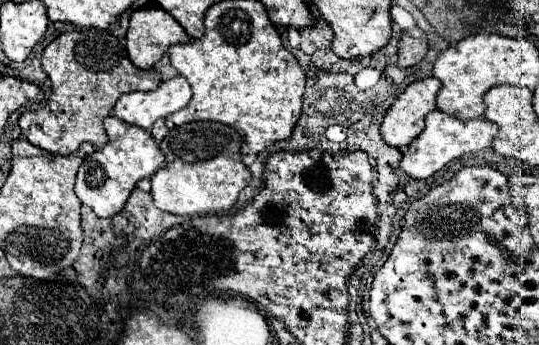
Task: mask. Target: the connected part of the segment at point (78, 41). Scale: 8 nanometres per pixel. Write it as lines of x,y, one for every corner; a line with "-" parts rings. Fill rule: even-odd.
96,28
64,32
50,42
42,54
42,68
52,82
52,94
44,108
20,116
22,136
50,154
70,154
82,142
92,142
94,148
102,148
108,142
102,120
110,116
116,100
124,92
156,90
160,84
160,74
154,68
136,68
118,50
120,46
118,38

